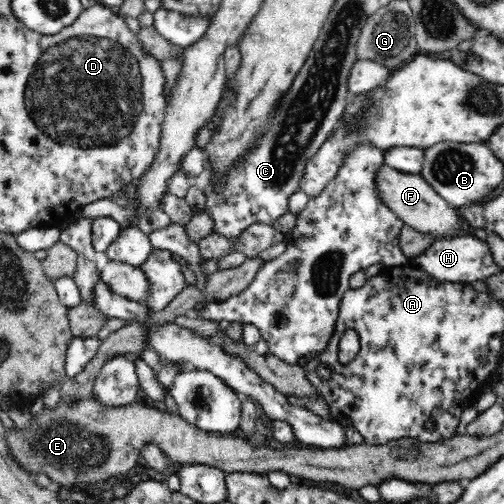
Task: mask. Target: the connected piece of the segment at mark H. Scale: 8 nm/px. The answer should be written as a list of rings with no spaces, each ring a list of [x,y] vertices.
[[[475,235],[438,238],[420,257],[414,258],[411,262],[424,268],[430,276],[442,281],[464,281],[467,283],[475,280],[483,281],[501,271],[498,268],[498,263],[492,257],[487,242]]]

